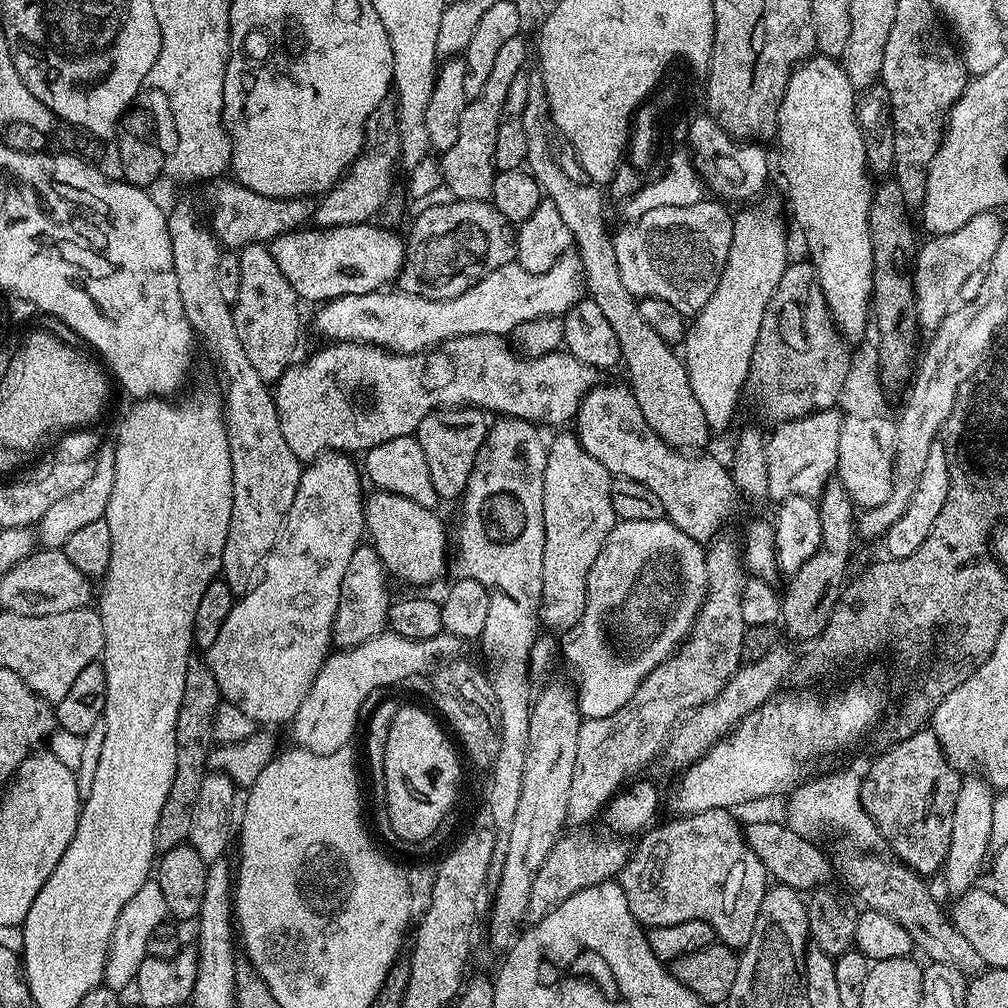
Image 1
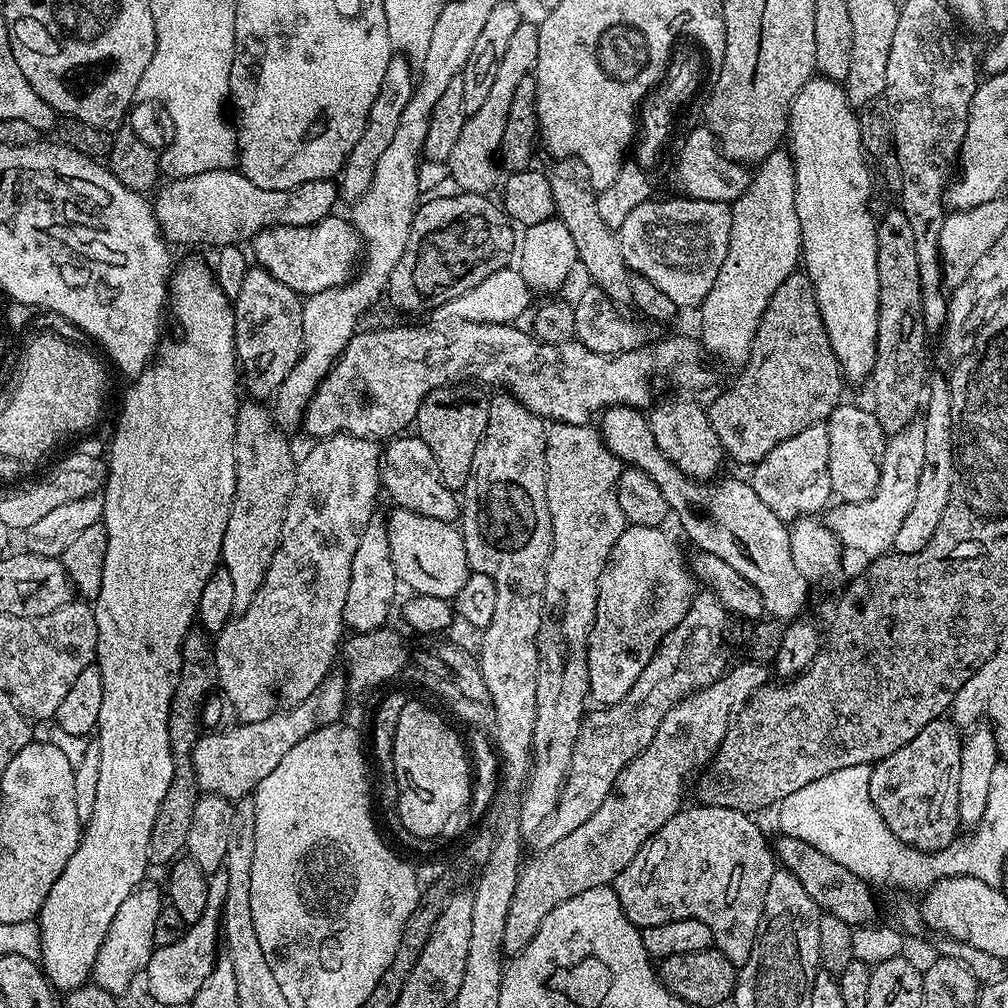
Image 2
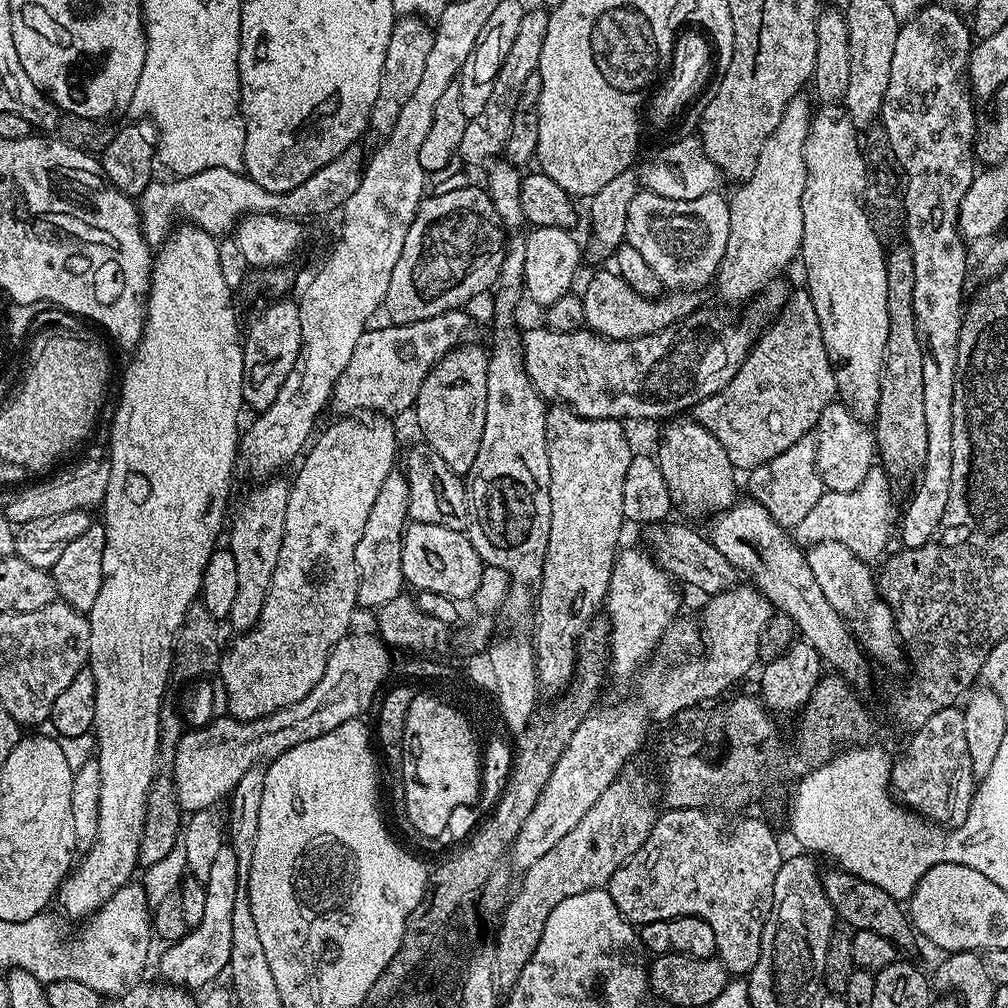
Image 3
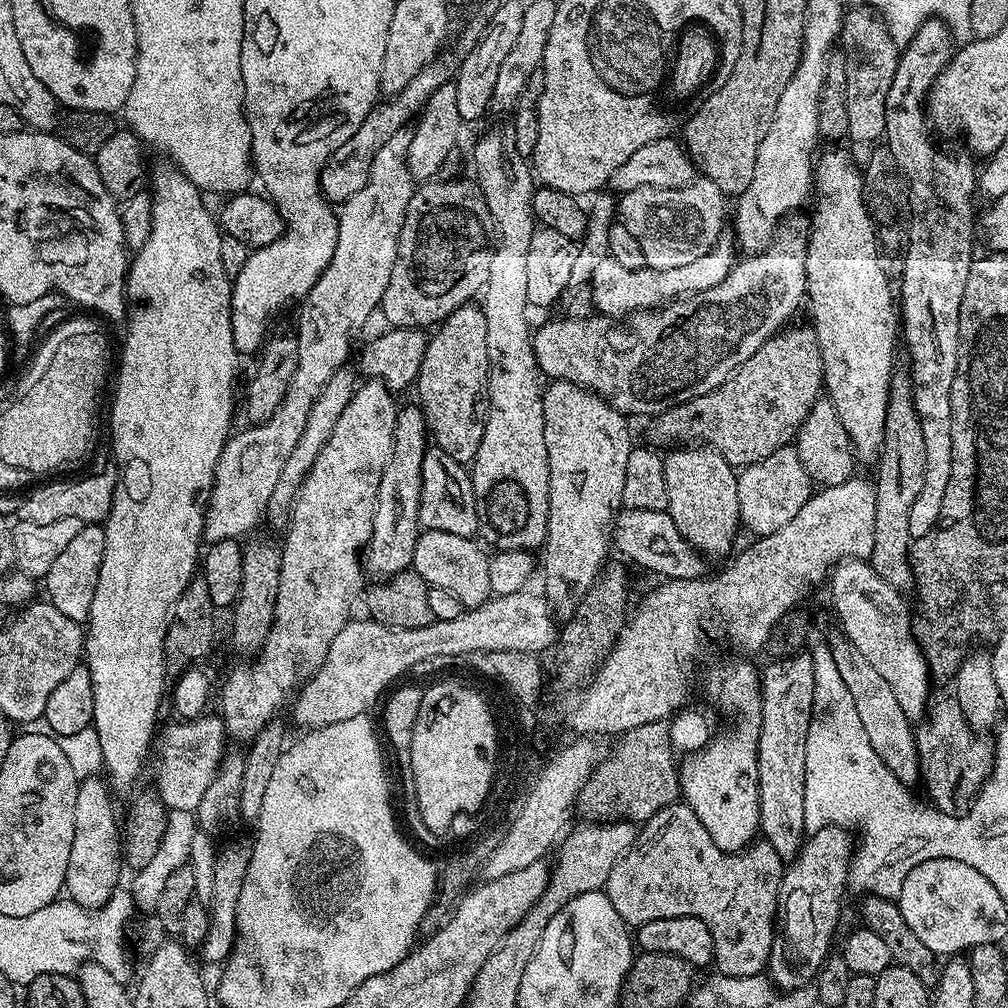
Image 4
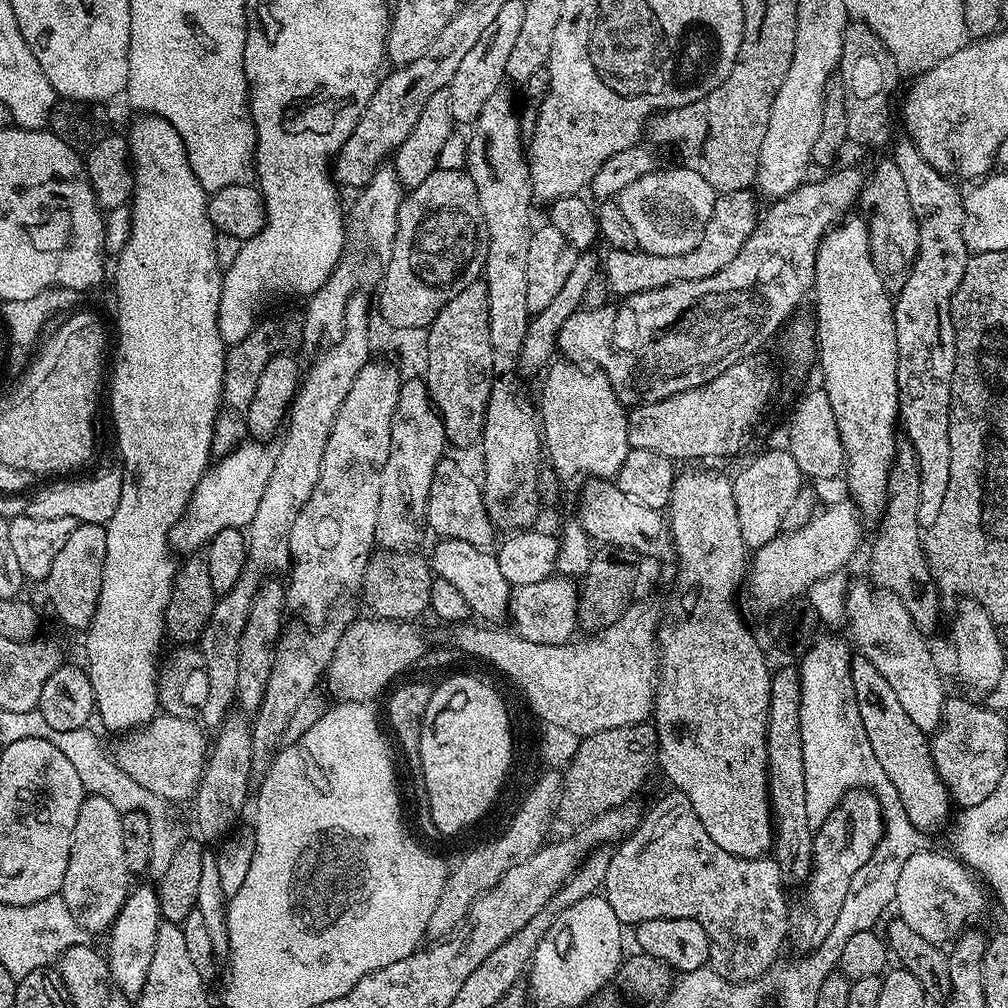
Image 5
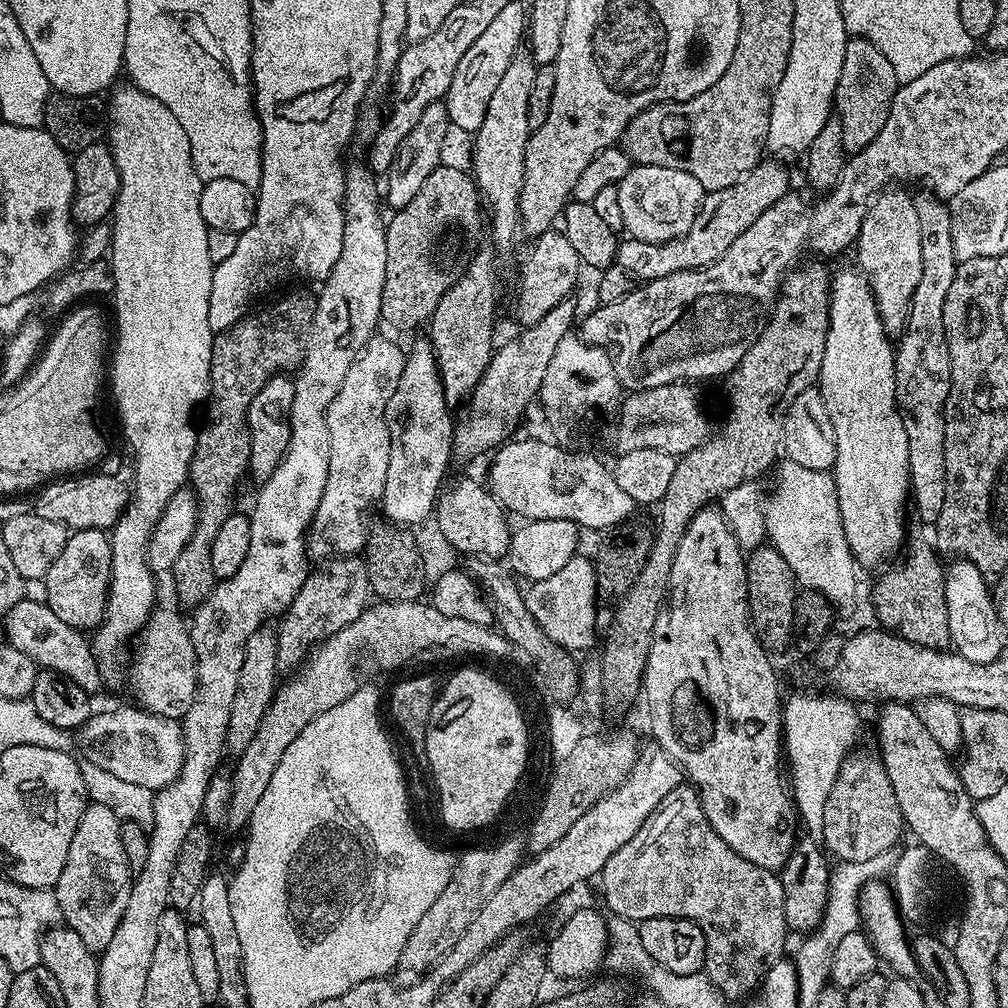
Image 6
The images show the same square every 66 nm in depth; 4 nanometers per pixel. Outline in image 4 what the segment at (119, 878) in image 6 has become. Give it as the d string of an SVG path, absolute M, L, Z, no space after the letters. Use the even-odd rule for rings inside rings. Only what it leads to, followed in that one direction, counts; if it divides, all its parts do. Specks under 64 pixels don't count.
M99 775L81 779L76 786L74 843L70 846L64 887L67 899L83 908L101 908L121 887L122 828L118 816L116 820L111 794L109 785Z

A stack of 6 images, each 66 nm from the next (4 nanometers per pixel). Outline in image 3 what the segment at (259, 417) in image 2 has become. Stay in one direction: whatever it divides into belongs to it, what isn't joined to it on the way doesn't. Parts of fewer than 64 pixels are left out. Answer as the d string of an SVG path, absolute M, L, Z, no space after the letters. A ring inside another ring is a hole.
M268 478L249 494L236 518L231 519L232 537L226 541L229 552L234 554L238 569L238 591L227 623L232 624L233 633L246 634L258 622L270 582L274 578L274 566L278 566L278 550L282 550L282 534L286 530L286 502L289 481ZM265 483L265 484L264 484Z

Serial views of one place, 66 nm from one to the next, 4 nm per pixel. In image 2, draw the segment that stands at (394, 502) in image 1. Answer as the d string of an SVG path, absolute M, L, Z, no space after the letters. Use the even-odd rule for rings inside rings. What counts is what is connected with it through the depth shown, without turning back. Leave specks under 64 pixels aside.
M399 506L391 509L393 512L386 516L388 537L390 538L390 556L394 562L397 581L404 584L415 595L430 594L434 598L451 601L455 598L470 575L466 546L461 529L455 523L438 518L426 518L422 514Z

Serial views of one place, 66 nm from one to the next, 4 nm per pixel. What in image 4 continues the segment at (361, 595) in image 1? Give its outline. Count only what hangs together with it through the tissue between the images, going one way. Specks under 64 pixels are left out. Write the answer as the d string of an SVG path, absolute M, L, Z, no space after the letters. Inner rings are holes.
M419 406L401 407L396 413L392 457L378 486L372 533L362 553L362 568L369 577L391 578L405 571L412 563L414 546L422 531L420 527L422 458L429 447L430 437L428 426L424 421L424 411Z

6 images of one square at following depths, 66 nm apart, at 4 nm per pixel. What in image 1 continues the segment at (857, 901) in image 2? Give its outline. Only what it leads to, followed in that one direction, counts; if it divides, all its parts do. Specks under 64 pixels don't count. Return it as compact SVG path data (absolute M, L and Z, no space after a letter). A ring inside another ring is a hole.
M756 820L744 828L744 840L758 854L764 869L776 884L784 884L795 888L801 894L811 893L823 888L834 876L834 864L828 856L809 837L795 833L787 824L779 820Z

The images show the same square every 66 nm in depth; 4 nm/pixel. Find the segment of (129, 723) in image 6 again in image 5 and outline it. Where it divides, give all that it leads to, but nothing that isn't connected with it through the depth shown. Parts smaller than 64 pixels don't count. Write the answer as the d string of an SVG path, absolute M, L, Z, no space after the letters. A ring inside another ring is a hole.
M167 714L153 716L147 724L141 724L140 727L131 729L123 738L117 739L120 740L116 744L116 752L114 750L117 766L138 782L139 786L146 787L153 794L158 794L159 798L169 802L191 801L195 797L196 787L200 784L204 773L204 761L207 760L210 751L209 737L208 739L204 737L205 729L199 723L196 725L194 721L195 719L192 718L178 718Z

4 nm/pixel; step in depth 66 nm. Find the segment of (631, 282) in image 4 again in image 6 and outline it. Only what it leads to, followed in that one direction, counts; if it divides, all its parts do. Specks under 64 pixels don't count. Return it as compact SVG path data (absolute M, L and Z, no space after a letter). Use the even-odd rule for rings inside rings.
M768 158L761 159L754 170L750 170L734 186L726 186L722 190L707 193L700 206L700 213L692 223L692 229L677 240L668 240L665 244L651 244L631 238L624 238L616 245L615 267L628 273L637 281L647 282L666 278L666 274L674 274L687 268L704 268L712 264L730 244L762 215L778 198L782 198L790 190L788 172L780 164Z

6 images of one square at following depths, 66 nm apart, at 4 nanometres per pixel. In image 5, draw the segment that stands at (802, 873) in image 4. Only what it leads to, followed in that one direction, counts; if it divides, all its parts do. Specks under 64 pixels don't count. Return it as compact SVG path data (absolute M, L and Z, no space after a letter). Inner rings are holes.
M853 788L852 791L845 793L840 798L840 804L829 814L828 820L815 829L812 837L812 873L808 875L803 885L804 897L797 904L795 901L790 912L790 944L797 948L797 953L813 952L822 944L826 934L830 934L834 918L838 918L838 910L842 908L842 902L850 888L850 880L860 874L860 868L869 862L883 836L884 816L879 799L875 792L863 788Z

